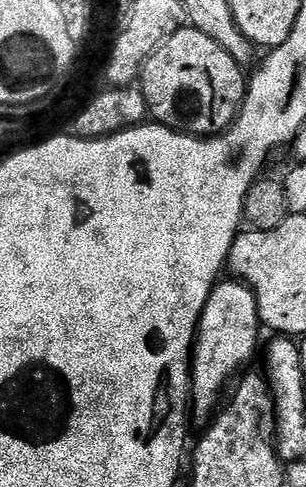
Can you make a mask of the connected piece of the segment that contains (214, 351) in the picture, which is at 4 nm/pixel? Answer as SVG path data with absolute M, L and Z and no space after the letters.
M240 280L225 281L218 281L213 287L211 296L203 308L201 322L197 326L197 340L193 343L191 410L196 417L198 414L201 418L206 417L205 419L222 405L227 387L252 360L253 353L257 350L257 330L262 329L261 318L257 314L257 301L248 286Z

